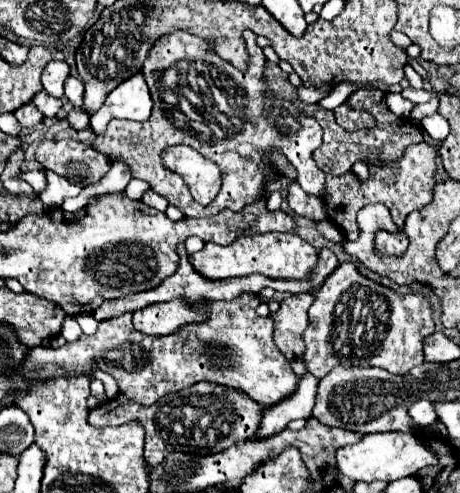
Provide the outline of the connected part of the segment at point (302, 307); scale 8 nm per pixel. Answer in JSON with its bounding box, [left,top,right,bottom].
[271,292,315,376]

